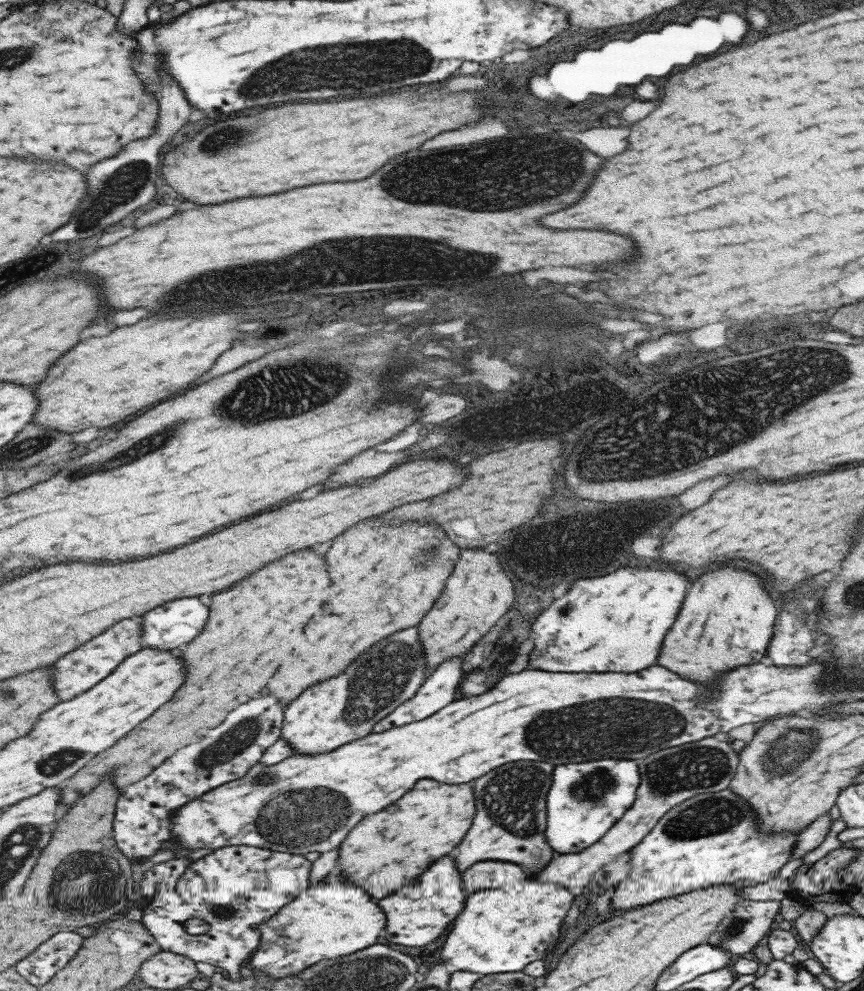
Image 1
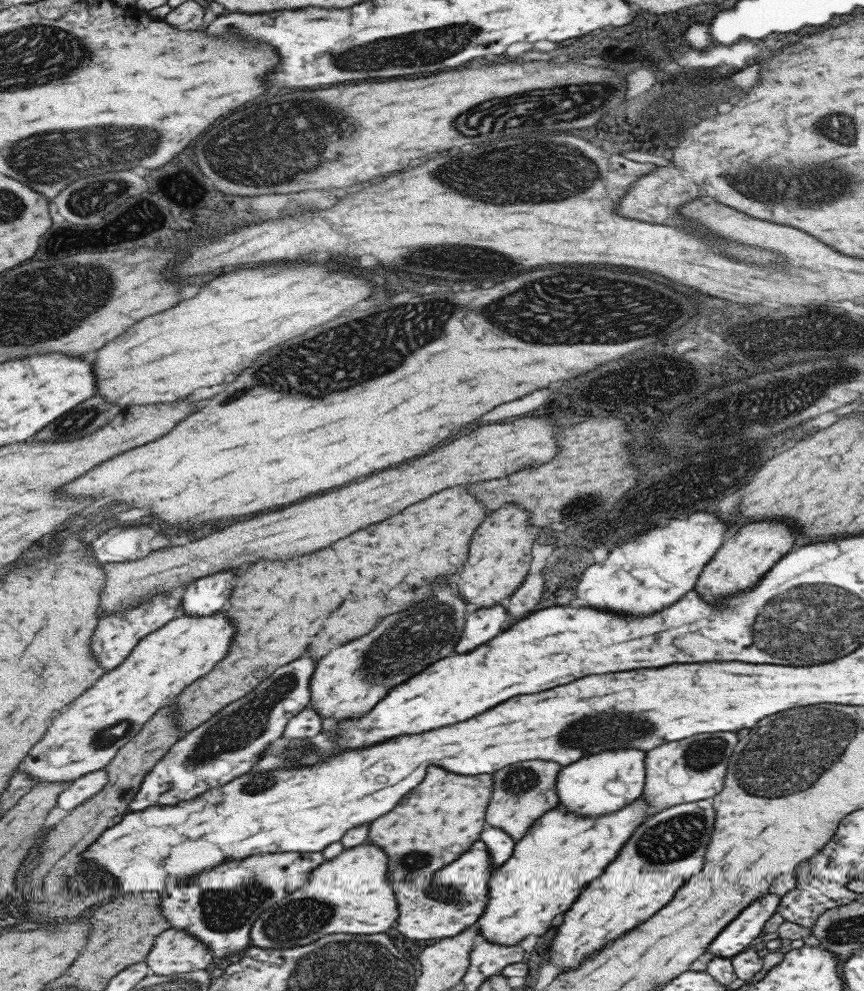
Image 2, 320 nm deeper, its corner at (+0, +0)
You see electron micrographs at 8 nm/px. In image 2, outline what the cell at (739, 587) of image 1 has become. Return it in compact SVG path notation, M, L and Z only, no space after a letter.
M753 522L739 528L733 536L729 536L723 546L715 552L711 562L703 568L697 578L697 592L703 600L719 600L725 594L733 594L745 588L751 588L771 566L777 562L791 546L795 544L795 530L785 522Z

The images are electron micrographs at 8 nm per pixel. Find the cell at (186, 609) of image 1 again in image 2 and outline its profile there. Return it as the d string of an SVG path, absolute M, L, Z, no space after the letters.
M215 572L211 576L191 581L183 587L180 596L179 614L192 617L209 616L223 608L231 592L233 572Z

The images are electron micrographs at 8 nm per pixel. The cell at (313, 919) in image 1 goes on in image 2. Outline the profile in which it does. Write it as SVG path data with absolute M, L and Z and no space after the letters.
M363 844L355 848L343 849L337 856L324 860L316 866L303 886L297 887L295 892L274 902L269 908L262 910L252 922L249 931L250 946L259 948L287 948L287 946L301 946L313 942L325 934L377 934L391 928L397 918L397 902L391 892L391 886L385 878L387 858L383 850L373 844Z

